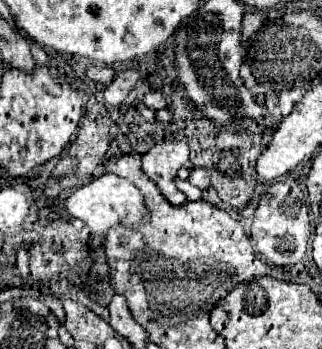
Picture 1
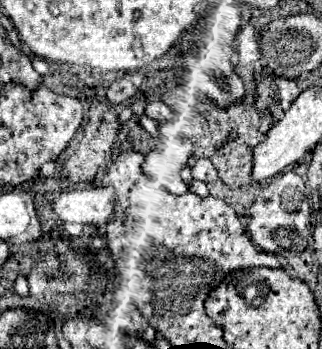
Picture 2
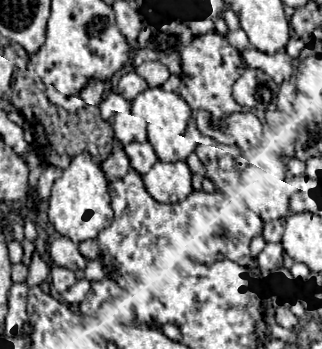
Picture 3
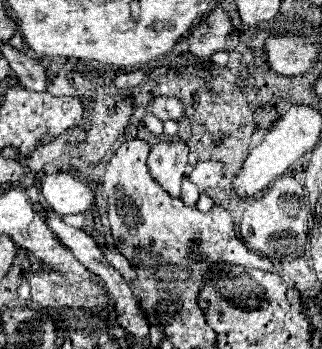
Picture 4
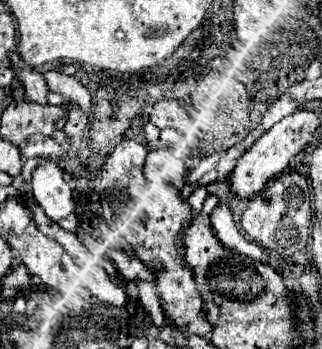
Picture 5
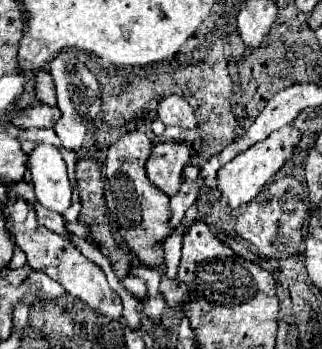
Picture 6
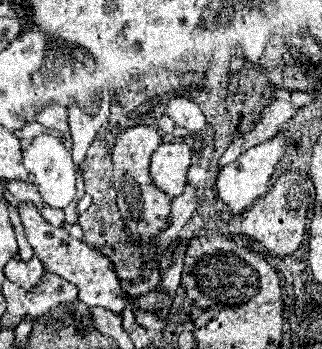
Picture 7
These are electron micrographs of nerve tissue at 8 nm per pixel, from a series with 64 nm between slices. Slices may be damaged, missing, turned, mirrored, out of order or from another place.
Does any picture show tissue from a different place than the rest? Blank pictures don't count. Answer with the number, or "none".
3

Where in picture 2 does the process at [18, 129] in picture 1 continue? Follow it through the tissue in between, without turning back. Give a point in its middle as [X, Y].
[31, 127]

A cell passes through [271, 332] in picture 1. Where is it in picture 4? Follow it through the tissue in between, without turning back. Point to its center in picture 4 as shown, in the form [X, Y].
[256, 316]

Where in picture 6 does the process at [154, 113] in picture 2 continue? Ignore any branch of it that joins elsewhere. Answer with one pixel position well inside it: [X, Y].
[172, 110]

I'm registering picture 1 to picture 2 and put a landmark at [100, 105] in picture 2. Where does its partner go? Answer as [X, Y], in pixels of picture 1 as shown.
[102, 99]

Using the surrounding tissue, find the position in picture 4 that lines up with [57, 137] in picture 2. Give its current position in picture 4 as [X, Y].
[59, 131]

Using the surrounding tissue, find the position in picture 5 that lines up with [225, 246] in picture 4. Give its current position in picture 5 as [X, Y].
[229, 240]

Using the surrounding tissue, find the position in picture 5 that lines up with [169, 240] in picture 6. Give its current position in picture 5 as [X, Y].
[173, 234]

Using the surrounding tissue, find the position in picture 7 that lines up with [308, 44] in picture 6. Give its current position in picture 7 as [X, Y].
[314, 42]

